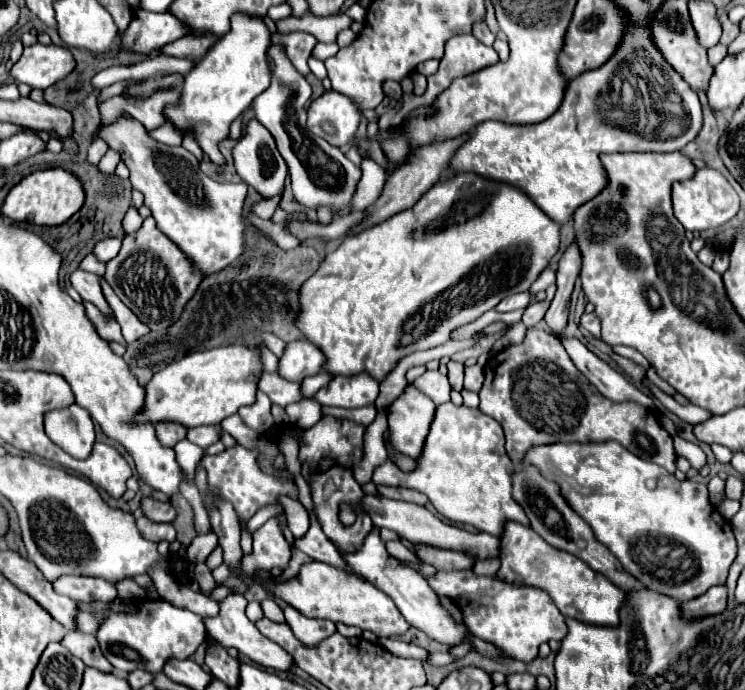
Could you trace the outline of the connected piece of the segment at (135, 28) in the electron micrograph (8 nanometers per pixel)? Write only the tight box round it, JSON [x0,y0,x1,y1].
[120,10,190,54]

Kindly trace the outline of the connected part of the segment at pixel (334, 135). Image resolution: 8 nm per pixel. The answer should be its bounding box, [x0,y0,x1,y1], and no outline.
[306,90,360,148]

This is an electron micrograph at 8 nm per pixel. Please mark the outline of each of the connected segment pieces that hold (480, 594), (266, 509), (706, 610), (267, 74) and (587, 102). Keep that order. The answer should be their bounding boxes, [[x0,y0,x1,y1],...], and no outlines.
[[424,570,568,660],[247,504,285,532],[684,586,728,614],[166,12,274,164],[450,30,702,226]]

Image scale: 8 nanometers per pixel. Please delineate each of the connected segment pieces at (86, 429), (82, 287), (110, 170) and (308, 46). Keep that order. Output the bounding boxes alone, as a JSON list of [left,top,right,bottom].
[[44,404,94,458],[70,270,114,318],[98,150,120,174],[282,32,318,76]]

